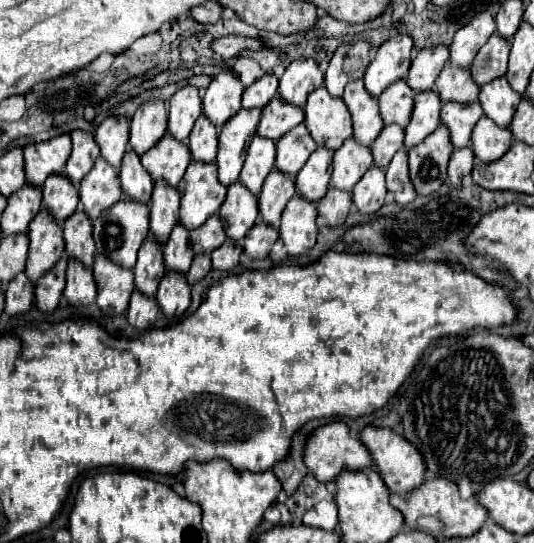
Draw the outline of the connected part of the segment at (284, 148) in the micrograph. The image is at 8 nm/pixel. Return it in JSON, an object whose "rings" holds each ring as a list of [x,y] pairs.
{"rings":[[[301,123],[277,141],[275,165],[289,175],[297,175],[315,149],[317,149],[317,143],[309,135],[305,123]]]}

